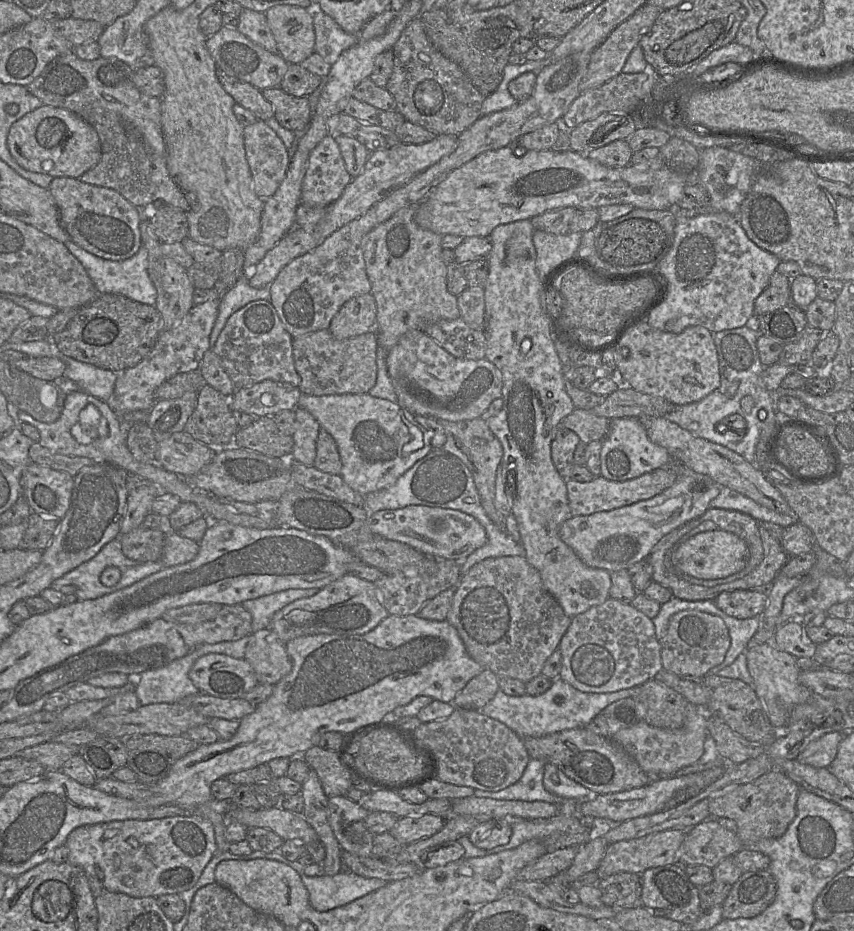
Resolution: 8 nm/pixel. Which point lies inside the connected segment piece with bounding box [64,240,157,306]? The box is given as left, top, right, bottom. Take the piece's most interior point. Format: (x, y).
(129, 277)

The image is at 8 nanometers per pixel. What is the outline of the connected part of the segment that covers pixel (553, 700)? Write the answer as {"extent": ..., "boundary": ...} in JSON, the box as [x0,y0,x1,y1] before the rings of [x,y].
{"extent":[477,677,636,738],"boundary":[[[558,677],[546,692],[537,696],[509,696],[499,689],[493,699],[477,711],[505,724],[521,738],[543,737],[564,730],[585,728],[608,705],[635,696],[635,690],[636,687],[631,687],[610,693],[585,693]]]}

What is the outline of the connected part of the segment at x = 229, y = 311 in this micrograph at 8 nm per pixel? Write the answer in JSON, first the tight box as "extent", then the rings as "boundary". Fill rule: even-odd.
{"extent":[210,277,271,349],"boundary":[[[242,277],[232,287],[225,290],[221,296],[217,318],[210,335],[211,349],[215,346],[228,318],[255,300],[271,300],[271,285],[254,288],[248,283],[248,278]]]}

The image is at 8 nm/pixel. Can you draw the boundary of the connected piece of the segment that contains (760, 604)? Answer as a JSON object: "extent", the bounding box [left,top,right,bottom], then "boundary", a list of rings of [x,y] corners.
{"extent":[713,589,768,619],"boundary":[[[753,589],[734,590],[722,592],[713,601],[725,614],[737,619],[748,619],[762,615],[768,604],[768,597]]]}

